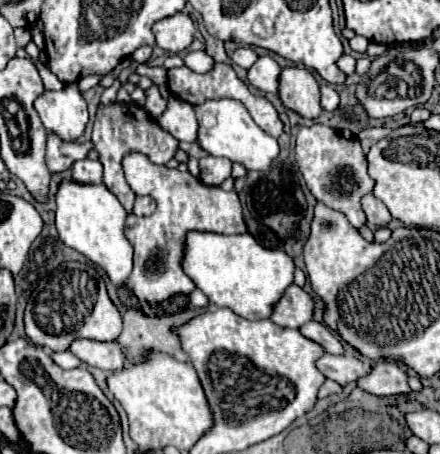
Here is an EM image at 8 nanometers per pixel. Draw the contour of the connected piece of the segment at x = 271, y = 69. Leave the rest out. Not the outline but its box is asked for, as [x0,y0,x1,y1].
[248,56,280,92]

